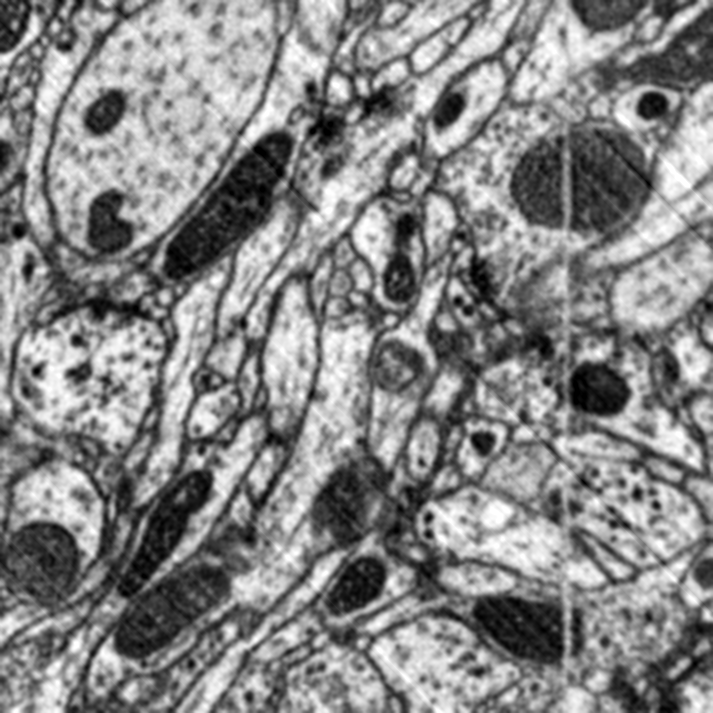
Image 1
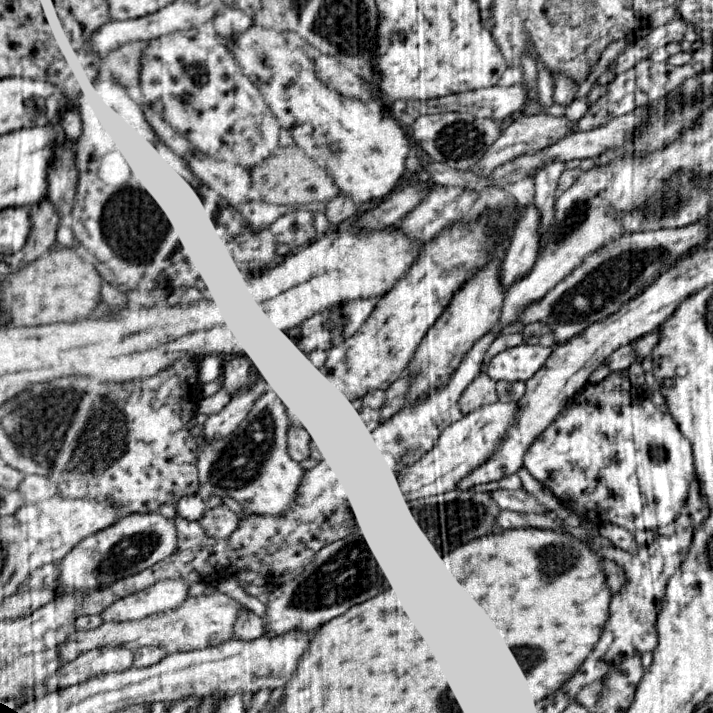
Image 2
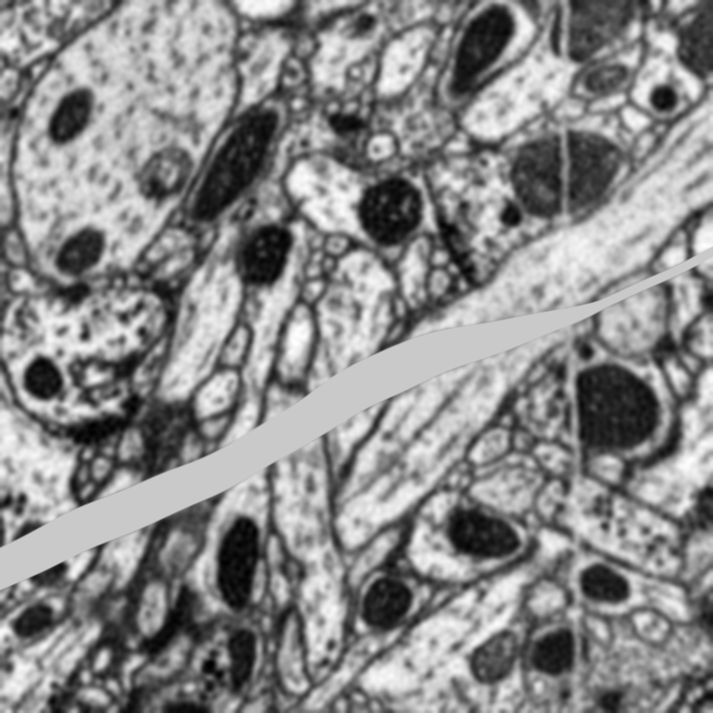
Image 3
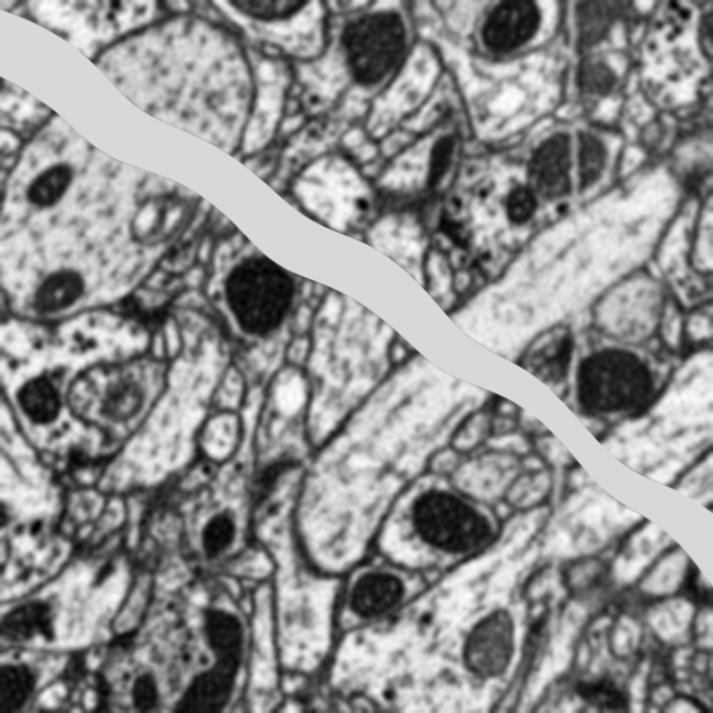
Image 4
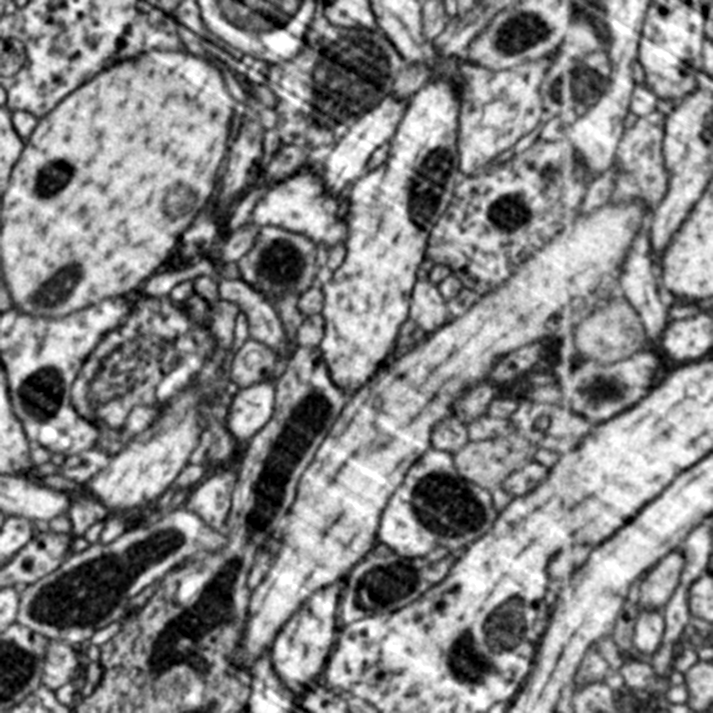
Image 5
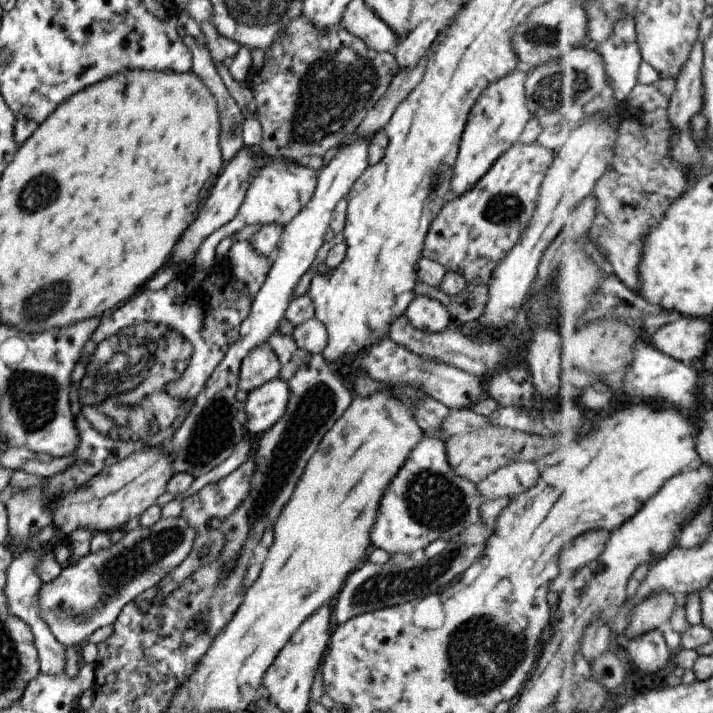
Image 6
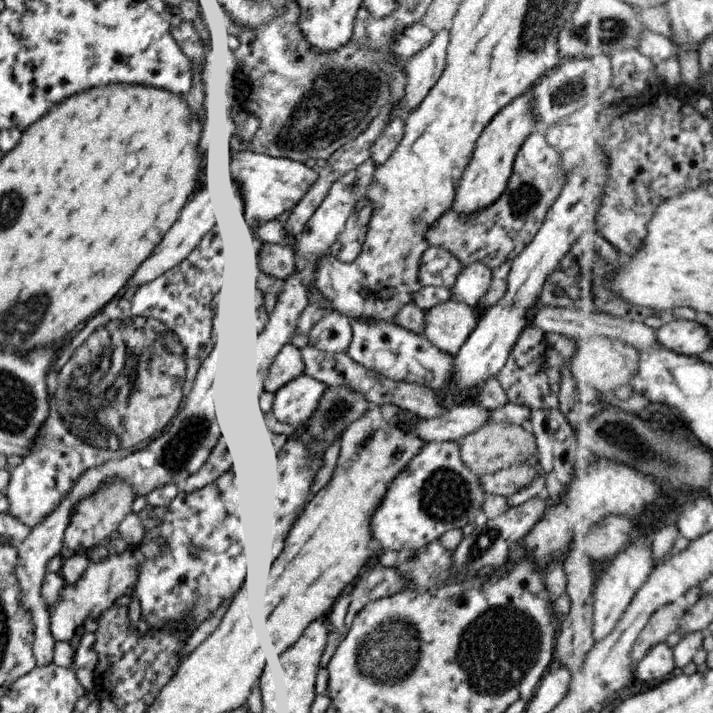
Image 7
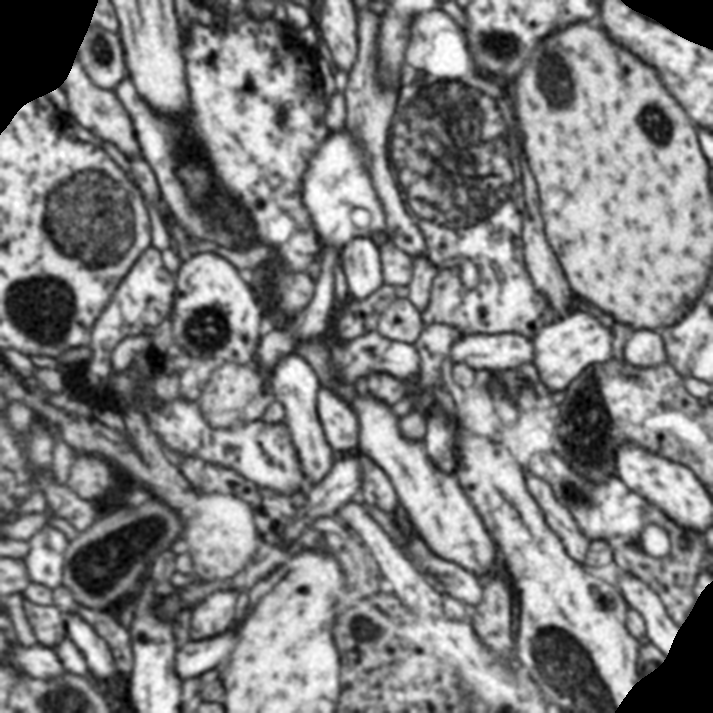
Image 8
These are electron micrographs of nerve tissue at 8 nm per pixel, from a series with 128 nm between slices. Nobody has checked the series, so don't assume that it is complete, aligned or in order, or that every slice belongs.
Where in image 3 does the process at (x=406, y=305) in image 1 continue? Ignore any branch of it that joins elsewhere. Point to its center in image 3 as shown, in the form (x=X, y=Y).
(x=382, y=211)

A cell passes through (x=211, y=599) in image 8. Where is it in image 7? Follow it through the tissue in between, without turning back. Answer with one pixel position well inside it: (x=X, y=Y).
(x=690, y=338)

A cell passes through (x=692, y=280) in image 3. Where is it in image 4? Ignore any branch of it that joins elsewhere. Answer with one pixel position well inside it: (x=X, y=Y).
(x=690, y=288)

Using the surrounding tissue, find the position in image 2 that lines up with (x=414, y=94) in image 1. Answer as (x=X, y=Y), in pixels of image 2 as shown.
(x=175, y=573)

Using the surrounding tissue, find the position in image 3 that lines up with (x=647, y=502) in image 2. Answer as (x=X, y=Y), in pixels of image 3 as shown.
(x=34, y=336)

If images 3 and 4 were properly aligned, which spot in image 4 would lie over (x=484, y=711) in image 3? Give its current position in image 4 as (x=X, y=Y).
(x=468, y=700)

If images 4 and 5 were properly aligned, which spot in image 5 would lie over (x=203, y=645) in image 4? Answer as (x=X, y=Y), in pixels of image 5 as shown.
(x=213, y=631)

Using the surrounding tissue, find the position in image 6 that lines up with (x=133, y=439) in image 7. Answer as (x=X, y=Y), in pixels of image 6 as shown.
(x=151, y=437)

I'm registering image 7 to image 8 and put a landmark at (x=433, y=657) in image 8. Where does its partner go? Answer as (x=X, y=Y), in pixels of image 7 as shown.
(x=597, y=130)

